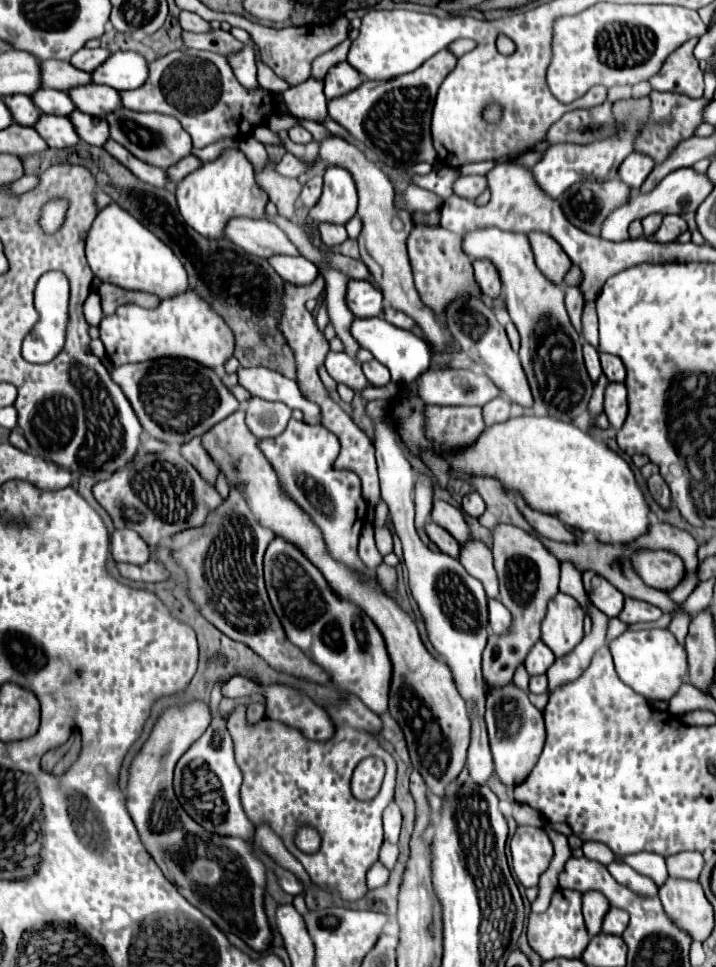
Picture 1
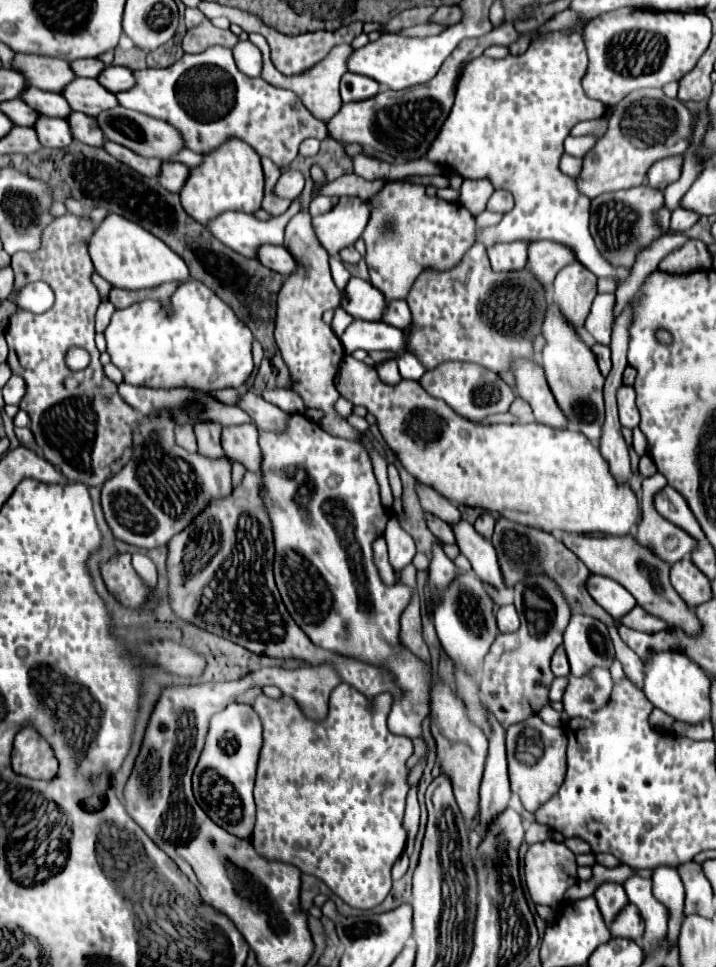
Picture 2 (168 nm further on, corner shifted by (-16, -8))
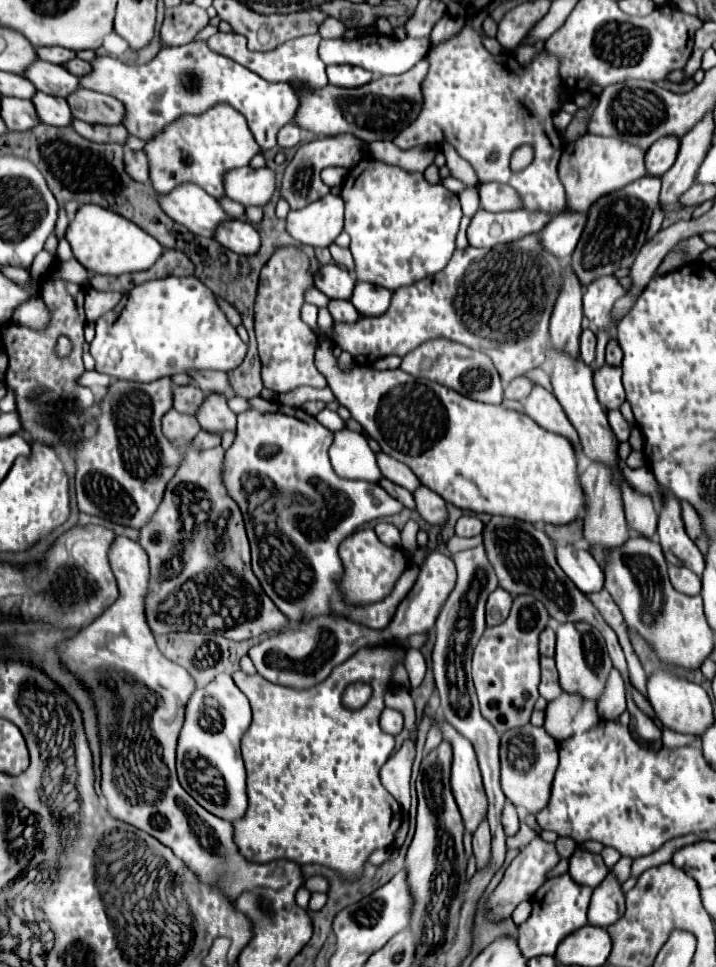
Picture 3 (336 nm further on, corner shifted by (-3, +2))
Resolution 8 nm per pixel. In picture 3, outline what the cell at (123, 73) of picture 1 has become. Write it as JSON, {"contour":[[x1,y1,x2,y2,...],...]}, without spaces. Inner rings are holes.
{"contour":[[79,58,69,60,69,64,65,64,65,68,75,76,85,76,85,74,91,72,91,64,85,62,85,60,79,60]]}

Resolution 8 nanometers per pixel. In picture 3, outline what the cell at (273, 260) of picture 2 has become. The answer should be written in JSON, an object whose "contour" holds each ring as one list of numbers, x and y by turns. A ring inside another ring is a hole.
{"contour":[[229,220,227,224,219,224,219,228,215,230,215,240,237,254,253,254,259,250,261,244,255,226,241,220]]}

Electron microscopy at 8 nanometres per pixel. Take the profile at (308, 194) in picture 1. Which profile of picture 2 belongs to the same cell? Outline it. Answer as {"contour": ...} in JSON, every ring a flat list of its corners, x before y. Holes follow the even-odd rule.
{"contour":[[314,198,310,202,310,214,318,216,322,212,328,212,328,210,332,210,332,206,336,206,336,202,338,202,338,198]]}

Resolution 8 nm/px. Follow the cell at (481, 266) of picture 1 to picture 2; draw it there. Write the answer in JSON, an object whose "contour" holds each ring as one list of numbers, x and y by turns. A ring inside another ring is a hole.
{"contour":[[508,242,498,244,488,250,492,270,496,272,518,272,526,266,528,242]]}

